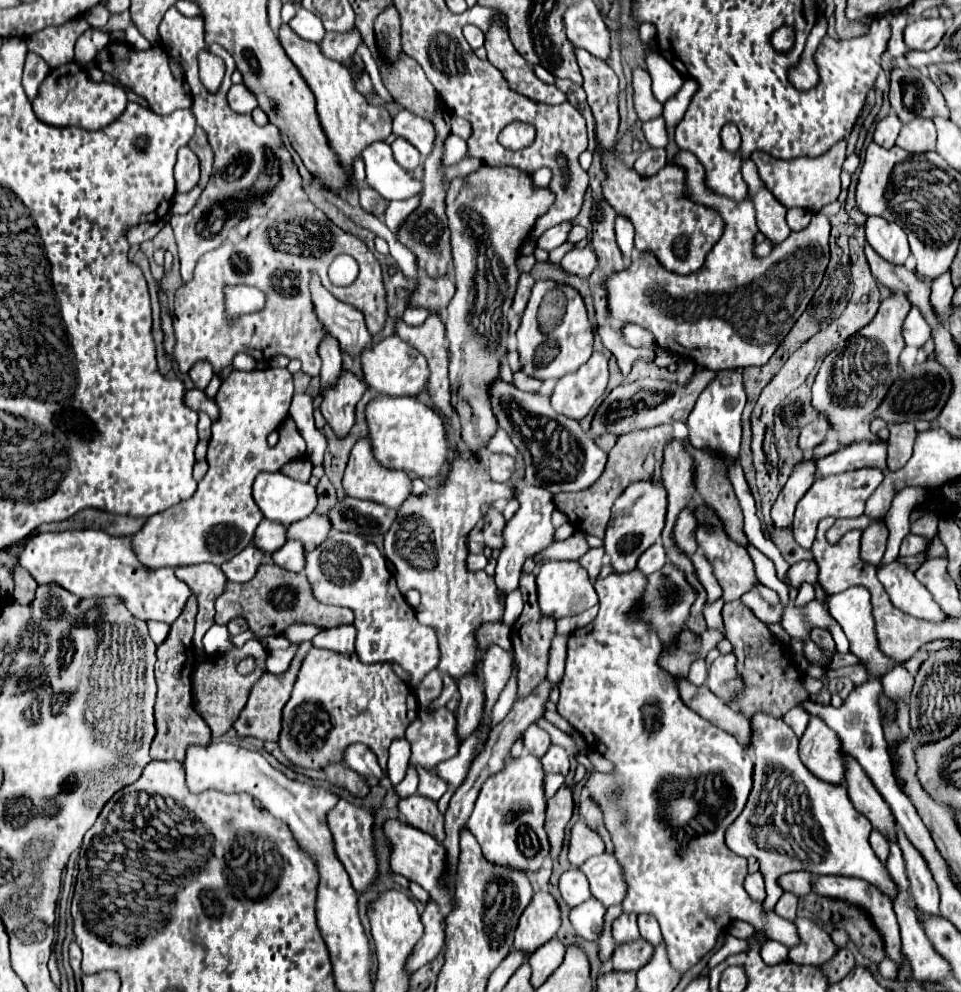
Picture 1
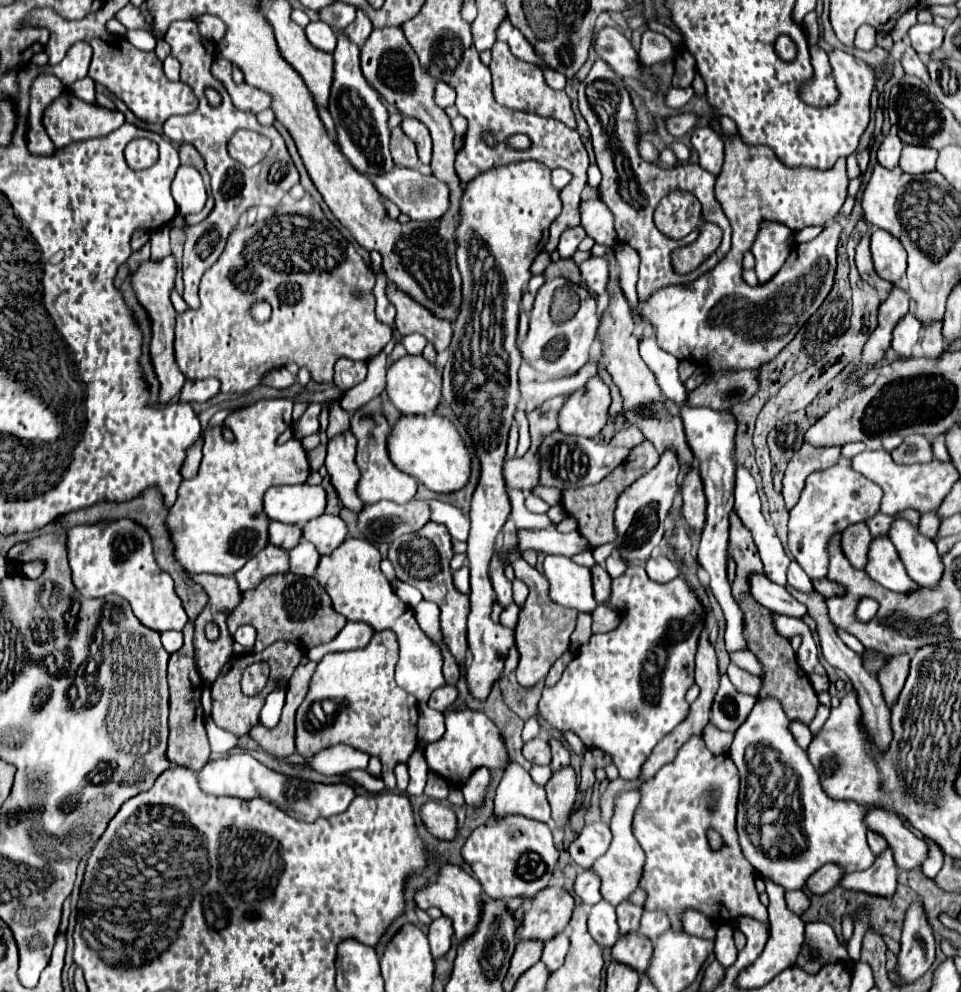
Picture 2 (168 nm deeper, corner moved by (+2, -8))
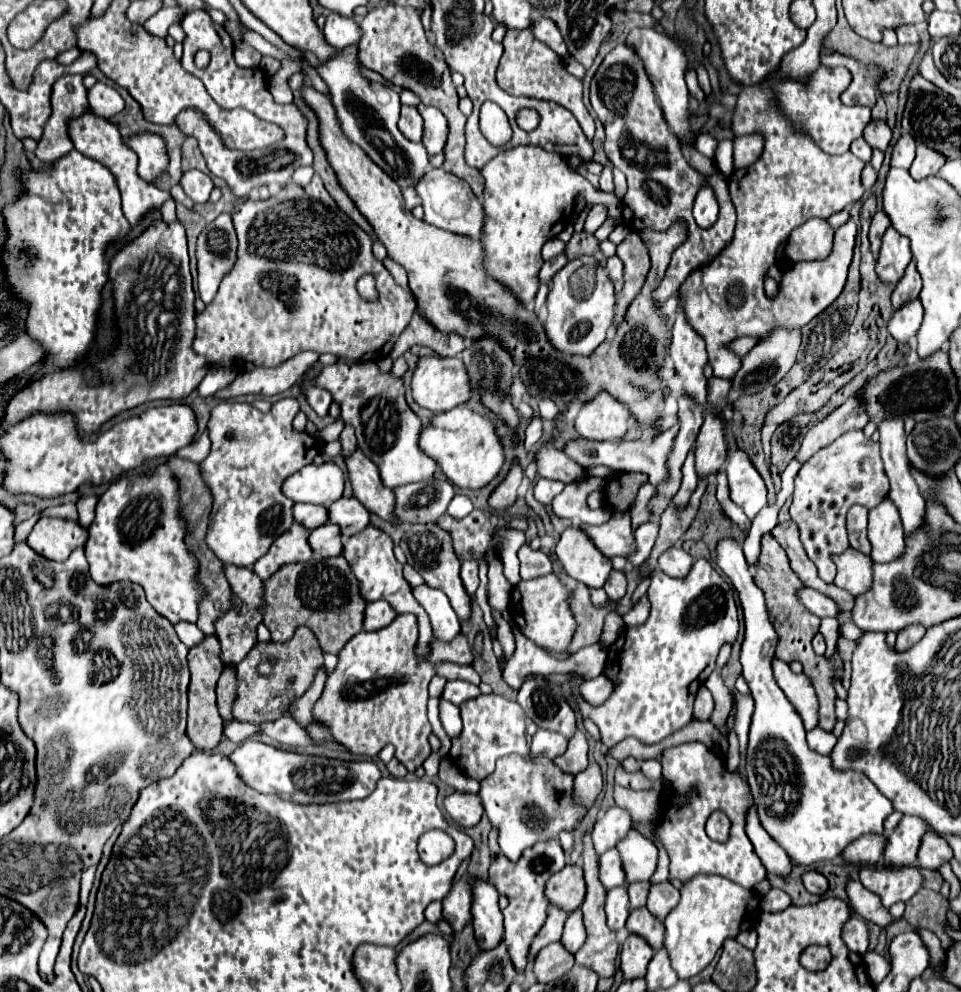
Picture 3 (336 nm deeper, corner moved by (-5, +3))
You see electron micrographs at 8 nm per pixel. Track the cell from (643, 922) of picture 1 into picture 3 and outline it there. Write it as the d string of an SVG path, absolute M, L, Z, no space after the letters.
M671 882L653 884L651 892L649 892L649 900L647 900L647 910L657 920L663 922L667 918L667 914L679 904L679 900L681 900L681 894Z

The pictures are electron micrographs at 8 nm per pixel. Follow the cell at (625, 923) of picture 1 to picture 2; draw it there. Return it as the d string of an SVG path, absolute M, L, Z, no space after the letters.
M624 901L616 907L618 913L618 925L620 925L620 933L636 933L640 927L640 917L642 917L642 907L634 905L630 901Z

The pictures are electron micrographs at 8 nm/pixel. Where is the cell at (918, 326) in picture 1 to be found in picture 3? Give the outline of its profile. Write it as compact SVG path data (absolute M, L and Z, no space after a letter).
M911 300L907 302L903 308L899 308L891 322L889 322L889 334L899 342L899 344L907 344L911 338L915 338L919 326L923 320L923 308L919 300Z

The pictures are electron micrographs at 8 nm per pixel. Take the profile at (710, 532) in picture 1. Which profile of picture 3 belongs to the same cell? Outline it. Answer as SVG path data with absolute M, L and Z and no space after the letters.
M799 588L797 598L801 600L801 604L803 604L809 612L813 612L813 614L819 616L819 618L827 618L827 616L837 618L837 616L839 616L837 604L835 604L831 598L827 598L825 594L821 594L821 592L813 590L813 588Z

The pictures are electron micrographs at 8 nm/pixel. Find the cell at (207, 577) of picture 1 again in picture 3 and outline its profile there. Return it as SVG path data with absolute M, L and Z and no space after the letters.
M225 566L225 576L233 590L233 608L223 612L215 620L215 636L221 644L221 660L225 666L235 666L257 642L257 624L261 622L261 604L263 604L263 580L255 576L251 568L239 566Z

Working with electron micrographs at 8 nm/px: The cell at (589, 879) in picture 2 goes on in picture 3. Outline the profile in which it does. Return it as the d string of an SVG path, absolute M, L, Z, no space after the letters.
M615 848L599 856L599 880L605 886L605 890L611 890L615 886L623 886L623 868L619 864L619 854Z

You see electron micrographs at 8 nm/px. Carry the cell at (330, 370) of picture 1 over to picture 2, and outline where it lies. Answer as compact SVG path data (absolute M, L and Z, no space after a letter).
M332 403L332 409L330 409L330 425L326 429L326 435L328 439L334 439L336 435L340 435L340 431L346 431L350 425L350 415L340 407L340 403Z

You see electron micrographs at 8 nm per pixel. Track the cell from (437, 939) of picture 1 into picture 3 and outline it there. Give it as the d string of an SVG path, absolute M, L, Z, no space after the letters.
M461 880L443 898L443 918L451 924L455 932L459 932L471 920L469 910L471 910L471 884L469 880Z

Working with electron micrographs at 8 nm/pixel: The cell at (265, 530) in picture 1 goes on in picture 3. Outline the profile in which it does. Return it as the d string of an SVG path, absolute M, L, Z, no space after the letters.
M295 504L293 518L297 524L305 526L307 530L315 530L327 522L327 508L317 504Z

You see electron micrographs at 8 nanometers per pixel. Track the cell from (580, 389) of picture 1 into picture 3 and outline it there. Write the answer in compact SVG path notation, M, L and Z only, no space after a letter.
M609 392L595 394L577 414L575 428L589 440L619 440L629 428L629 410Z

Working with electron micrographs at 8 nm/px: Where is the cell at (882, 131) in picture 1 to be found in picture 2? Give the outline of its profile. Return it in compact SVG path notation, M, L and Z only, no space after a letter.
M890 133L890 135L882 141L882 145L880 145L880 149L878 149L878 163L880 163L882 167L886 167L886 169L898 167L898 159L900 159L902 147L904 147L904 143L900 141L900 137L898 137L896 133Z

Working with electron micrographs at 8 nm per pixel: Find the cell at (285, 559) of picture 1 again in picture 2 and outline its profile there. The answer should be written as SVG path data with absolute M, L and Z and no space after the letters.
M302 539L292 551L290 551L290 571L298 573L298 575L314 575L316 567L320 561L320 553L316 551L316 547L312 543L308 543L306 539Z

